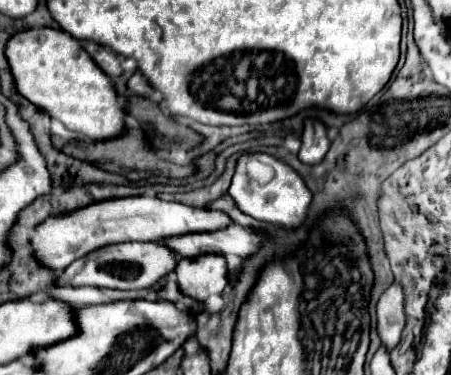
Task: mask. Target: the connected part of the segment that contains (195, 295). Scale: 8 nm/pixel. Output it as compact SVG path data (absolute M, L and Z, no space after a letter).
M221 255L181 259L175 267L175 275L181 293L197 301L205 301L209 295L221 295L229 283L227 261Z

